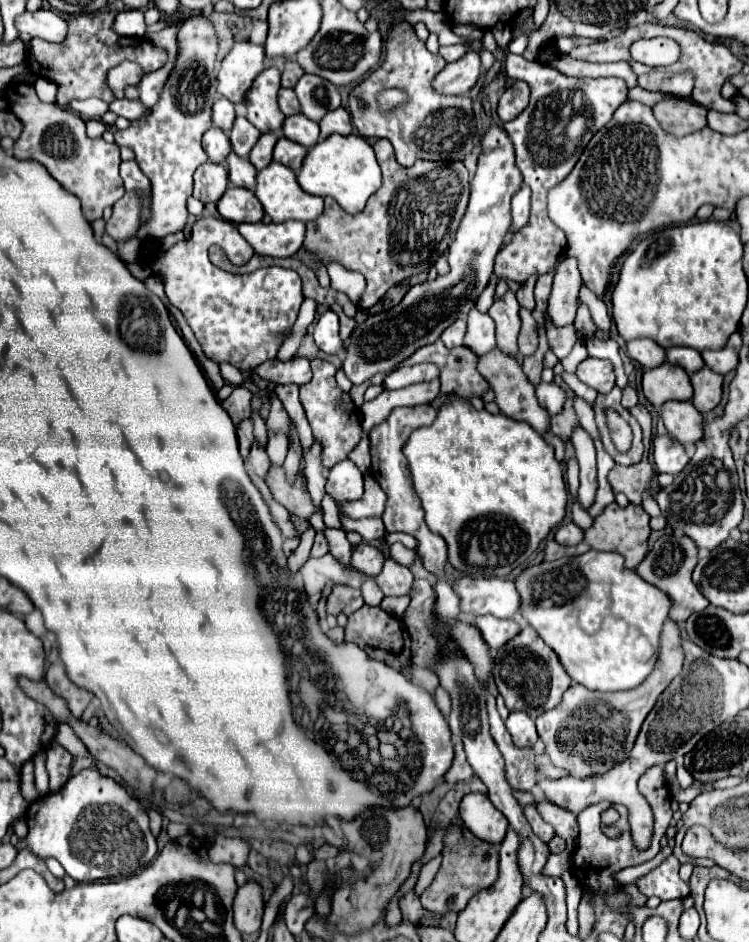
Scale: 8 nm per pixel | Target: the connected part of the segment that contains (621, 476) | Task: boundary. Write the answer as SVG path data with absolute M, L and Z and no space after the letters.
M647 454L633 468L615 466L609 472L609 482L611 482L615 494L623 492L629 498L629 502L637 504L637 506L641 504L645 492L649 492L651 496L655 496L661 490L661 486L657 482L657 470L649 464Z

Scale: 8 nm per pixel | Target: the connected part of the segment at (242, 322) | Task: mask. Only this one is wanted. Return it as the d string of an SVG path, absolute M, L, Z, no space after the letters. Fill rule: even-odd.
M199 218L191 238L157 254L153 270L165 278L165 294L169 302L183 312L205 356L217 364L227 362L249 372L277 356L285 334L295 324L303 302L301 278L295 270L279 266L259 268L251 274L219 270L208 257L209 246L213 244L213 228L235 228L235 224L217 218ZM195 314L205 322L195 322Z

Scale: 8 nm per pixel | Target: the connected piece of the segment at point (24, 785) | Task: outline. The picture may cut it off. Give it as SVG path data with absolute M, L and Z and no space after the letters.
M29 760L27 764L23 764L23 770L21 770L21 794L23 798L31 804L35 802L41 794L37 792L35 788L35 778L33 778L33 762Z

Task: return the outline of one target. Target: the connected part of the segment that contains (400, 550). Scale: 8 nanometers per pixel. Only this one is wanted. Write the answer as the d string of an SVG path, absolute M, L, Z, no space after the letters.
M395 543L390 547L390 556L395 558L399 564L403 564L403 566L411 566L415 552L405 548L401 543Z

